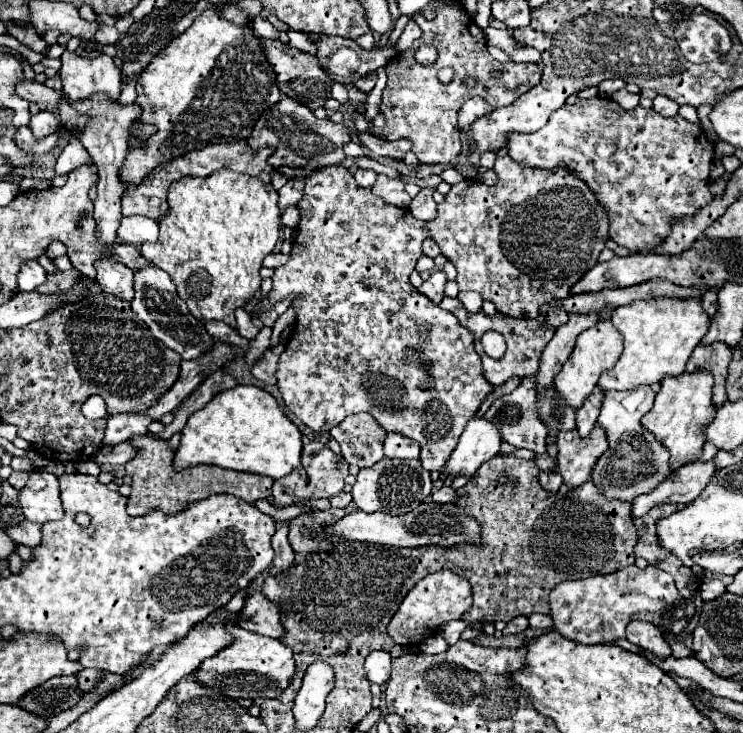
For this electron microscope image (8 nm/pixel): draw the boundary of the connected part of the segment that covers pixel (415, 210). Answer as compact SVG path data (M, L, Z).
M422 188L410 202L408 210L418 220L430 220L436 216L436 202L432 198L434 188Z

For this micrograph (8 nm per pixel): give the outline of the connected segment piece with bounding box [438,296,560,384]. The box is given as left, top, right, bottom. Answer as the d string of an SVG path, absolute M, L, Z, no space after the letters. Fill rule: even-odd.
M444 296L444 300L442 300L438 306L444 308L444 310L448 310L448 312L452 312L452 314L462 322L462 326L466 326L466 328L472 330L472 334L474 334L474 346L476 346L476 350L478 350L478 354L480 354L480 358L482 358L482 368L484 368L486 380L488 380L490 384L502 384L502 382L506 382L510 376L520 376L520 378L524 378L526 374L532 374L532 372L538 370L542 350L544 350L546 342L550 342L555 333L554 329L542 328L542 322L544 322L544 316L546 316L546 312L550 310L550 306L556 306L556 304L560 304L560 302L550 302L550 304L546 304L546 306L540 310L540 316L534 318L534 320L530 320L530 318L522 318L522 320L520 320L520 318L502 316L502 314L486 316L484 312L470 314L470 312L466 312L466 308L462 306L462 302L460 302L458 298L450 298L450 296ZM488 330L496 330L496 332L500 332L500 334L506 338L506 354L504 354L500 360L494 360L494 358L490 358L488 354L484 354L484 350L482 350L482 346L480 346L480 338L482 338L482 334L488 332Z

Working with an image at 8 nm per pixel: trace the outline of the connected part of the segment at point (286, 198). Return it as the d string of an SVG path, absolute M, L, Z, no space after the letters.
M290 178L284 188L280 188L280 210L284 212L288 206L296 206L302 198L302 186L304 186L304 178Z

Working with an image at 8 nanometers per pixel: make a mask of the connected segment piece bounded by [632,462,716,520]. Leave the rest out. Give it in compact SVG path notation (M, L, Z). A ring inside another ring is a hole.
M690 462L684 464L672 478L662 482L654 492L642 494L632 502L632 518L640 518L658 504L688 504L708 484L716 466L712 462Z

